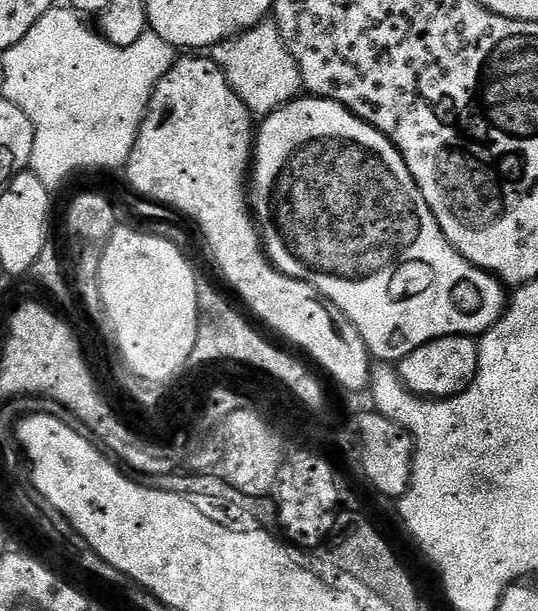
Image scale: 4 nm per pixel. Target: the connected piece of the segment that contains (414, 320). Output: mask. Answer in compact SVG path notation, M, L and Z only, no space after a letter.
M304 95L288 102L281 109L267 114L261 121L264 122L261 125L259 122L258 132L254 137L254 156L250 170L250 208L254 214L256 228L260 230L260 244L277 271L310 283L310 287L317 289L331 305L337 305L344 312L346 319L350 319L350 323L358 331L358 335L362 335L369 354L377 362L398 363L418 347L439 337L475 338L500 321L510 300L504 282L499 281L493 273L487 273L485 269L470 264L448 242L442 227L438 227L438 219L434 219L426 199L422 199L422 191L414 175L410 175L402 155L394 147L394 143L390 143L390 139L382 135L382 131L355 117L344 105L336 101L327 101L325 97L311 95Z

